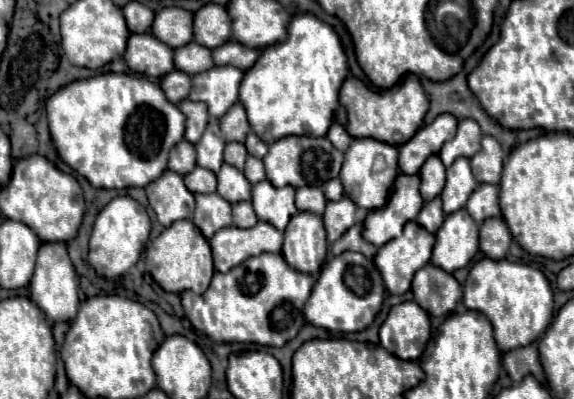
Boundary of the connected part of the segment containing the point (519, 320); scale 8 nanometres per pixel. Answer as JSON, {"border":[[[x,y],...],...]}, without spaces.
{"border":[[[486,257],[474,263],[464,283],[462,303],[466,309],[480,311],[488,317],[500,351],[512,351],[538,341],[554,315],[552,289],[544,273],[536,267],[510,263],[506,259],[490,261]]]}

